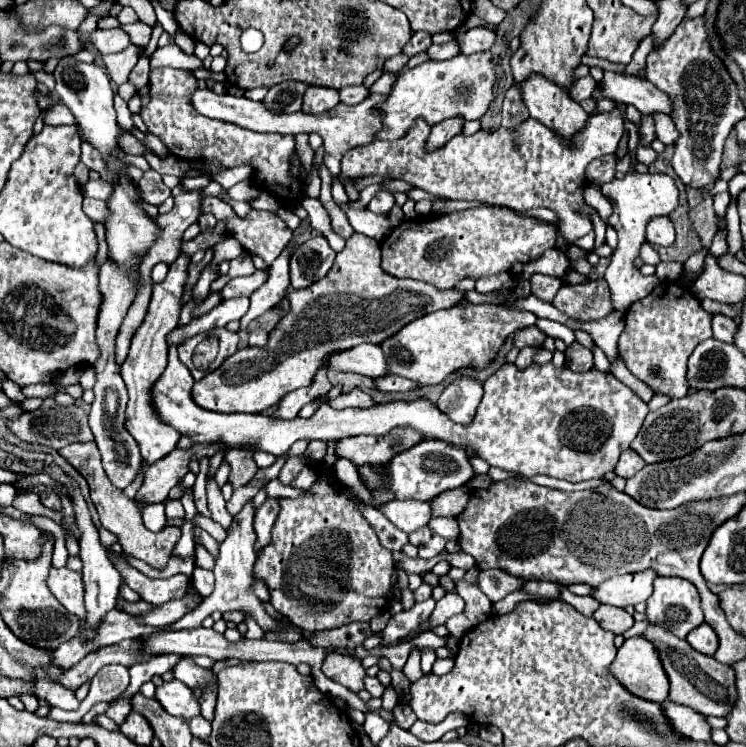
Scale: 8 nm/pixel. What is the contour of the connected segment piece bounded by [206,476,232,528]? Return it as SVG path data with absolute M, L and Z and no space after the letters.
M214 476L208 478L208 482L206 482L206 492L208 492L208 508L210 508L210 512L212 512L212 518L214 518L218 524L222 524L224 528L228 528L230 522L232 522L232 516L226 512L226 502L224 502L224 498L222 498L220 486L218 486L218 482L216 482Z

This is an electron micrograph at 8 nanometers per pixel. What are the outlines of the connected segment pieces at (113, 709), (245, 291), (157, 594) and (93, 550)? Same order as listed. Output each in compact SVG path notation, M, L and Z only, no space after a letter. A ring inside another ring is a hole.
M118 698L118 700L112 700L108 710L106 710L106 716L112 718L116 724L122 724L124 718L130 714L130 698Z
M256 270L250 276L242 276L242 278L232 278L224 288L222 288L222 296L224 300L228 298L236 298L236 296L250 296L256 288L260 288L266 280L270 278L270 270Z
M110 552L110 559L114 561L114 566L120 570L124 576L126 584L142 596L142 600L152 602L152 604L166 604L166 600L176 600L178 596L186 594L186 584L190 582L188 576L180 578L166 578L166 580L152 580L132 568L122 552Z
M68 476L70 484L72 484L72 506L74 506L74 514L76 514L76 526L80 530L80 558L84 562L84 568L82 568L82 574L84 574L84 588L86 588L86 618L84 618L84 624L82 628L94 628L100 624L102 616L112 610L116 604L116 594L118 594L118 584L122 584L122 576L118 574L118 570L112 566L112 562L108 560L106 556L106 548L100 544L100 538L98 538L98 528L94 526L92 522L92 514L86 506L86 500L82 498L82 490L78 486L78 482Z

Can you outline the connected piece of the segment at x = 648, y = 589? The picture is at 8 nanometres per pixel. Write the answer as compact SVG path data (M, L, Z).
M654 570L646 572L634 572L634 574L624 574L624 576L614 576L602 584L596 586L596 592L592 594L596 600L602 604L626 608L628 604L638 604L646 602L650 594L654 592L654 578L658 574Z

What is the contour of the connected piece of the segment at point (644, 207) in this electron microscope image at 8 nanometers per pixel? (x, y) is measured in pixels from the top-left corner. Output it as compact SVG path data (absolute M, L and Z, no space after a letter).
M628 172L624 178L616 178L608 184L602 184L604 196L612 202L612 216L606 224L614 226L618 232L618 246L612 254L612 262L604 274L604 280L610 284L612 302L618 312L626 312L630 304L648 296L658 284L658 276L642 276L638 268L634 268L634 260L638 258L640 244L646 240L646 222L654 216L670 214L678 206L678 188L676 182L668 174L640 174Z

